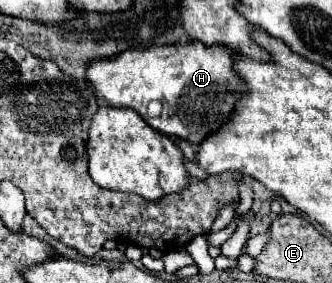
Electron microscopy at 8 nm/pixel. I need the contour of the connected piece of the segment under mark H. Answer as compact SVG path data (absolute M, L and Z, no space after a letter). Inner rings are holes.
M195 41L185 45L131 49L111 59L89 61L85 65L85 77L93 87L95 97L105 99L109 107L133 109L153 129L197 145L205 135L223 125L239 95L243 95L243 83L231 71L231 57L233 51L227 51L225 47L207 47ZM153 99L163 103L163 113L157 119L147 117L147 105Z

